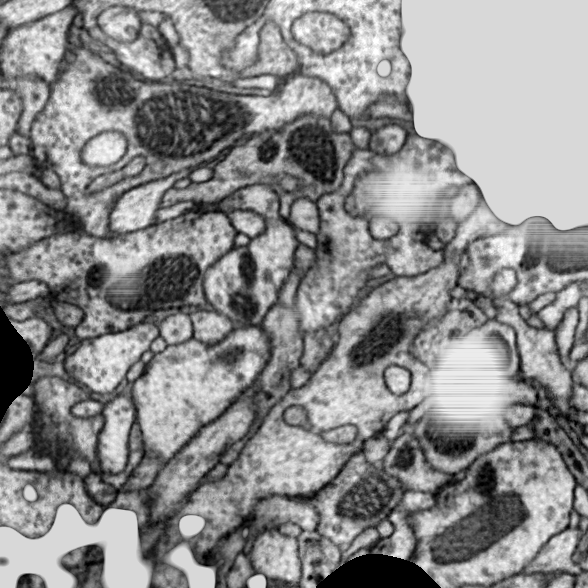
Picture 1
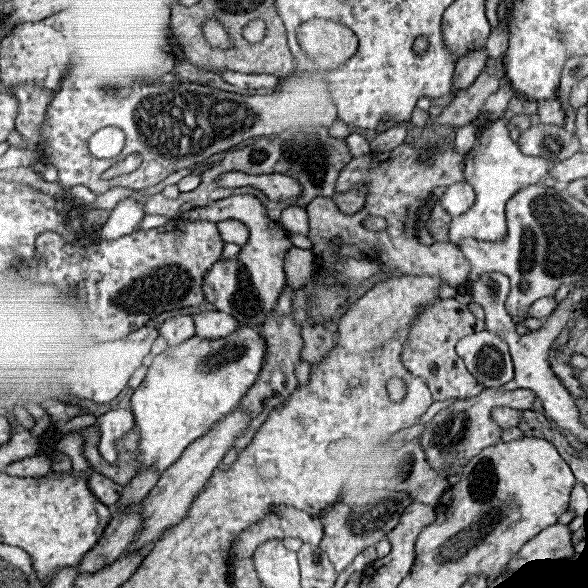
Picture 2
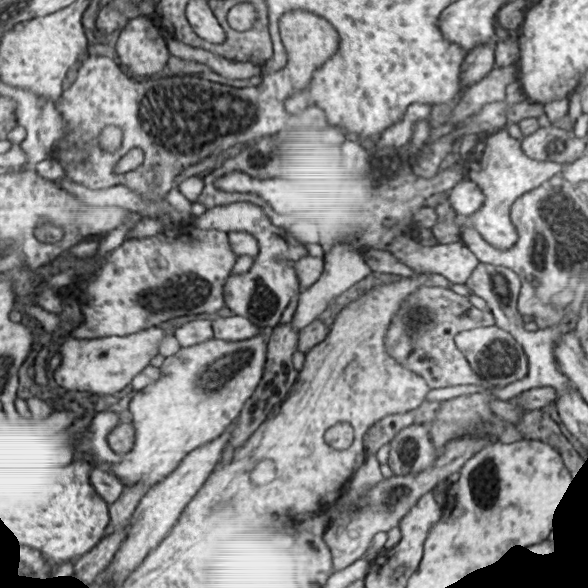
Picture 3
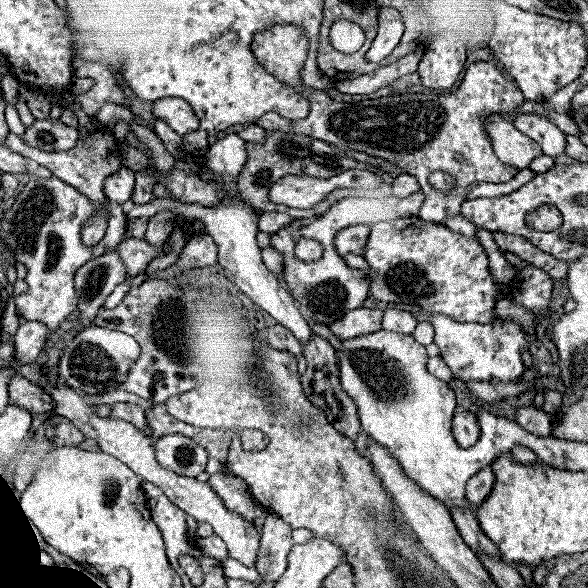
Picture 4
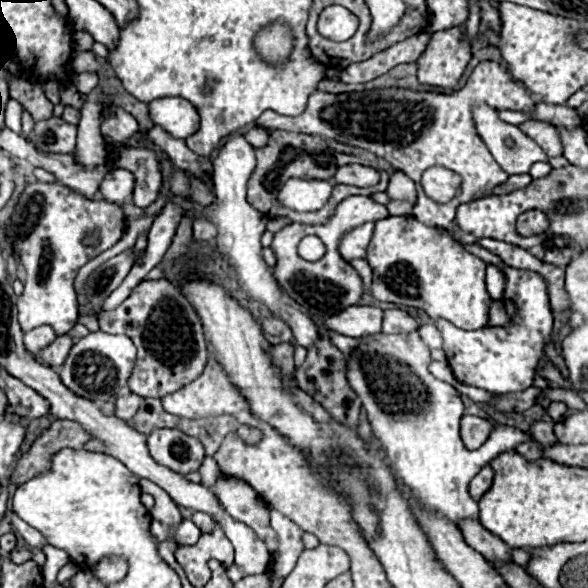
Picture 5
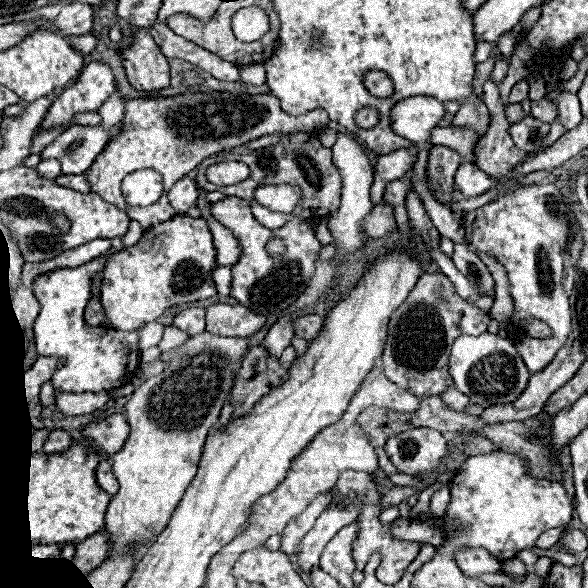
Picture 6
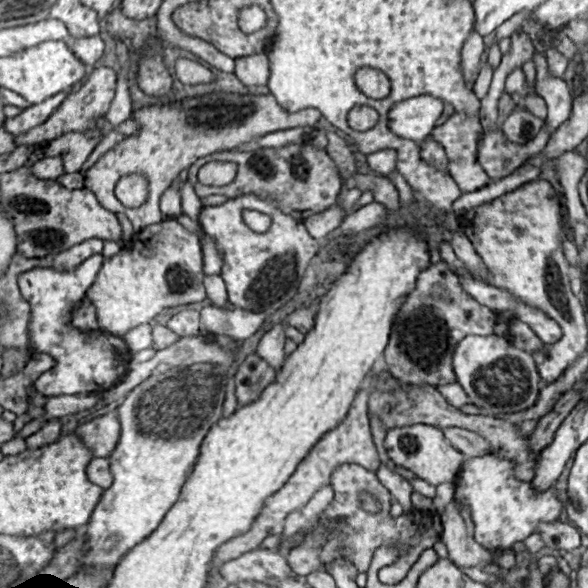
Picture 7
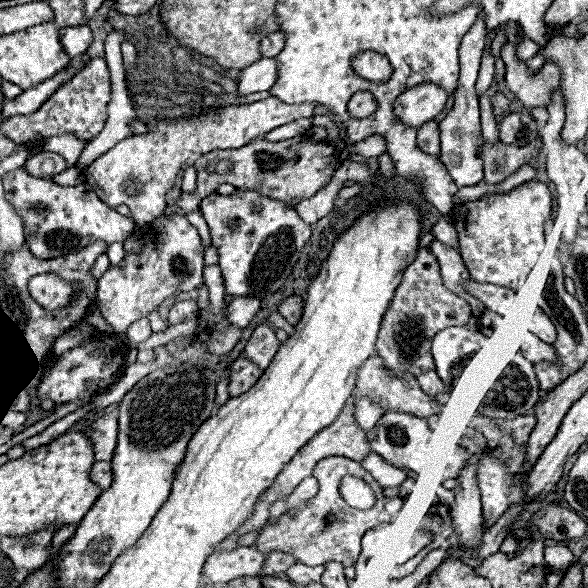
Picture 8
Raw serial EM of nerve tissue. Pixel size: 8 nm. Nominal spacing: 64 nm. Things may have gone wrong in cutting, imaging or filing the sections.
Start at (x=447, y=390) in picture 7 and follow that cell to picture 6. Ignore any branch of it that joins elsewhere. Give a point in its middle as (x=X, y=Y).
(x=457, y=401)

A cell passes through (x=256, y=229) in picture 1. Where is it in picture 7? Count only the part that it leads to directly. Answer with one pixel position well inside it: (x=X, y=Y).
(x=192, y=206)

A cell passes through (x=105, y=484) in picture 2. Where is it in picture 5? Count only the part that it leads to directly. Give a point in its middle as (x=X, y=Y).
(x=478, y=485)

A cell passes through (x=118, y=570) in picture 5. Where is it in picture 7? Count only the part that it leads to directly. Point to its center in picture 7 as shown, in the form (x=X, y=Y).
(x=464, y=551)

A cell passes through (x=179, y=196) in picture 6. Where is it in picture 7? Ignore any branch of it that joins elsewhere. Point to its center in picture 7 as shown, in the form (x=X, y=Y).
(x=171, y=201)

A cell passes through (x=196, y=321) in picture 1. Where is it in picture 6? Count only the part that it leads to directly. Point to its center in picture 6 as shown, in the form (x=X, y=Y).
(x=224, y=320)

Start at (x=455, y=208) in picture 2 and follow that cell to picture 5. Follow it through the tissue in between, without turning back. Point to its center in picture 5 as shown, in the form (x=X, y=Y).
(x=117, y=186)

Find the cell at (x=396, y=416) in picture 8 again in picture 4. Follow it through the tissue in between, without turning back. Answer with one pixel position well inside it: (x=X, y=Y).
(x=181, y=456)

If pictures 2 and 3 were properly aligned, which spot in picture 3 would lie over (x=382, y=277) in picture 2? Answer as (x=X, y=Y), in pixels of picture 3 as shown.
(x=382, y=276)

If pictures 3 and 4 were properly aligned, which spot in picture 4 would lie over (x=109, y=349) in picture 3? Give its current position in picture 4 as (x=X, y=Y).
(x=474, y=338)

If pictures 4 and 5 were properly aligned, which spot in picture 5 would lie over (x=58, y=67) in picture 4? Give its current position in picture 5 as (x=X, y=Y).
(x=60, y=65)

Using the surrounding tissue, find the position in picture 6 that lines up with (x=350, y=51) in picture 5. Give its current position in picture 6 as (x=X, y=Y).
(x=237, y=51)

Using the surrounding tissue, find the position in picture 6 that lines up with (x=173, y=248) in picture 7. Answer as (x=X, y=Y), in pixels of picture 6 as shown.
(x=185, y=244)

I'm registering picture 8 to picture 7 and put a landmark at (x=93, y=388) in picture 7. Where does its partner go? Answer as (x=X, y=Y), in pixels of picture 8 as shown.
(x=97, y=388)

